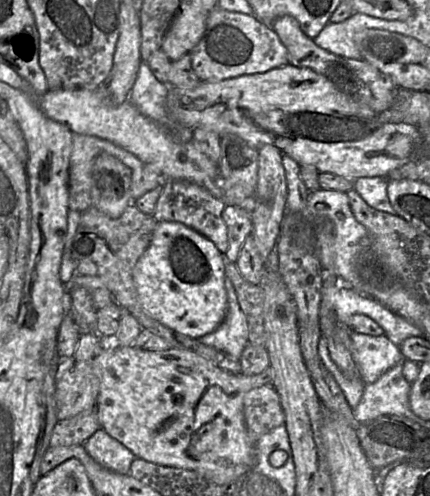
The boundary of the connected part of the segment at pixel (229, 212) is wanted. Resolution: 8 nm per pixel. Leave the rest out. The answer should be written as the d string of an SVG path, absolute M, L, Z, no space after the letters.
M226 206L222 214L227 226L227 262L236 262L245 239L253 232L252 213L238 206Z

